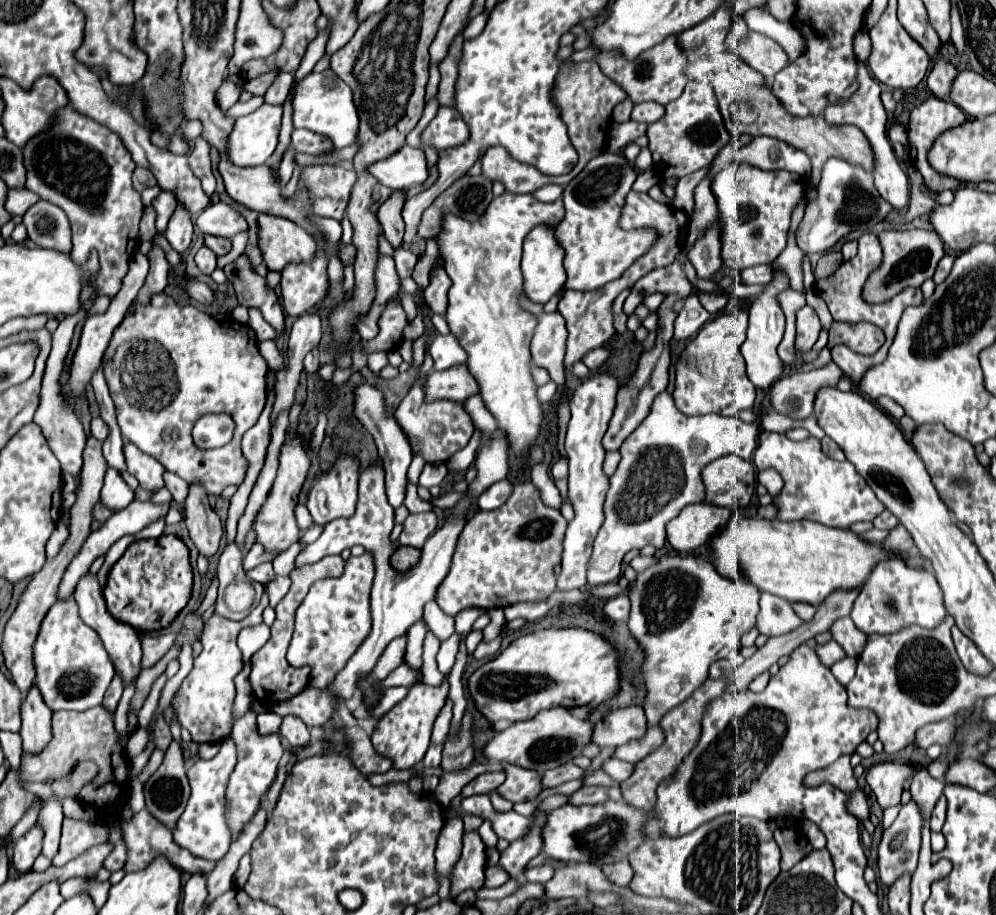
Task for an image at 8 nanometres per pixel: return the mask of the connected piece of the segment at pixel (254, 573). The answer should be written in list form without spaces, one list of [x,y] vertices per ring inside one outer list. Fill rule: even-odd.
[[[260,564],[252,570],[246,570],[246,576],[260,582],[260,584],[264,584],[264,582],[270,582],[274,578],[274,570],[272,570],[272,564]]]

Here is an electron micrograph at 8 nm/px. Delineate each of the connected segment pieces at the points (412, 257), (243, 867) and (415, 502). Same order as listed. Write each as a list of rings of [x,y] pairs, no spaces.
[[[406,248],[396,250],[396,268],[398,268],[398,274],[402,278],[412,276],[412,270],[414,270],[416,262],[418,262],[418,256],[412,250],[406,250]]]
[[[244,855],[239,864],[239,868],[234,875],[234,880],[238,888],[243,888],[251,872],[250,855]]]
[[[408,484],[408,494],[406,494],[406,500],[404,500],[404,506],[406,506],[410,512],[426,512],[426,510],[432,510],[432,504],[430,504],[430,502],[424,502],[424,500],[416,494],[416,486],[414,486],[414,484]]]

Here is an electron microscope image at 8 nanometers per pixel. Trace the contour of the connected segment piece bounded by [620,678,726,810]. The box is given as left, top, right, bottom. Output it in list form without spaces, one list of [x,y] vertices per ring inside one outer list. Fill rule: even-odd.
[[[708,678],[692,696],[688,696],[688,700],[684,700],[684,704],[672,708],[672,712],[668,712],[668,716],[664,716],[664,720],[660,720],[660,726],[662,726],[662,730],[666,734],[664,744],[656,752],[646,756],[644,760],[636,762],[632,776],[628,780],[620,782],[622,796],[624,796],[624,800],[628,804],[638,806],[638,808],[646,808],[646,810],[654,808],[654,804],[656,804],[656,788],[658,788],[660,780],[664,780],[666,776],[672,776],[672,772],[676,772],[680,762],[696,746],[698,736],[700,736],[700,720],[704,716],[704,706],[710,700],[718,698],[724,690],[726,690],[726,682],[724,680],[710,680]]]

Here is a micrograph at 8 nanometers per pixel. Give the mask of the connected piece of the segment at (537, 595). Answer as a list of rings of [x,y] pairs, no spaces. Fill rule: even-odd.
[[[518,482],[510,498],[498,510],[476,512],[462,530],[452,566],[440,590],[436,604],[442,612],[456,616],[462,608],[504,608],[518,602],[546,600],[554,590],[552,568],[560,564],[562,540],[568,522],[558,510],[542,504],[532,482]]]

